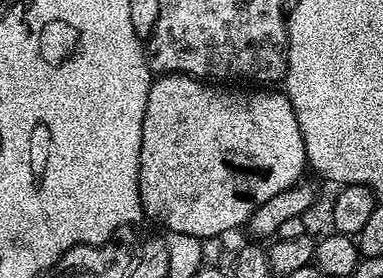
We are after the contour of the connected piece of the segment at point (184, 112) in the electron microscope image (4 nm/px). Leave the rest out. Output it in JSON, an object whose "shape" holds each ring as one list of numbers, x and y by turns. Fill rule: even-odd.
{"shape":[[162,75,154,78,151,89,147,93,147,109,143,117,143,145,139,153,139,193,141,209,157,223,166,223,166,228,175,233,187,233,191,237,208,241,224,231,233,231,236,227,244,228,248,224,251,213,263,201,271,201,275,193,283,189,291,189,302,182,304,171,307,171,303,133,299,133,299,121,293,112,289,96,277,89,249,89,253,91,228,91,228,86,214,85,212,82,195,79,192,75]]}

